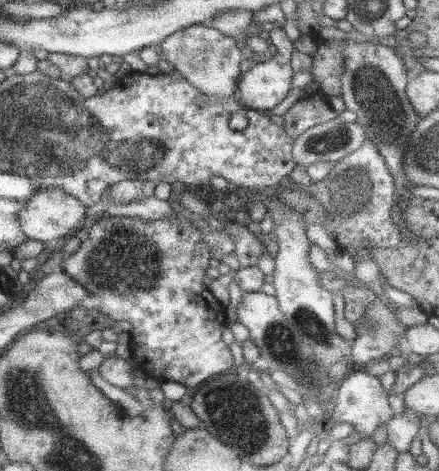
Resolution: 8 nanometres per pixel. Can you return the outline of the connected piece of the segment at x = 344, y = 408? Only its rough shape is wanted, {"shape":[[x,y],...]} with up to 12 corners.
{"shape":[[351,368],[333,394],[331,423],[371,438],[394,413],[367,370]]}

